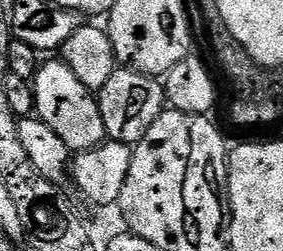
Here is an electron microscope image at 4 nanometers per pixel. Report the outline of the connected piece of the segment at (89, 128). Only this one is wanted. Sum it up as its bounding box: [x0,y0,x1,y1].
[33,59,107,153]

